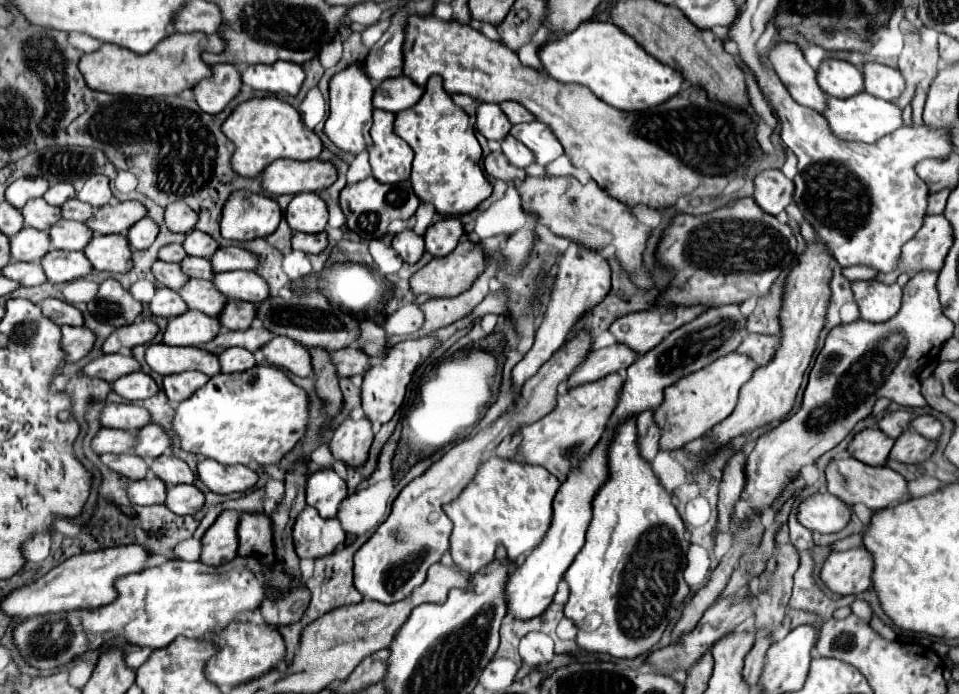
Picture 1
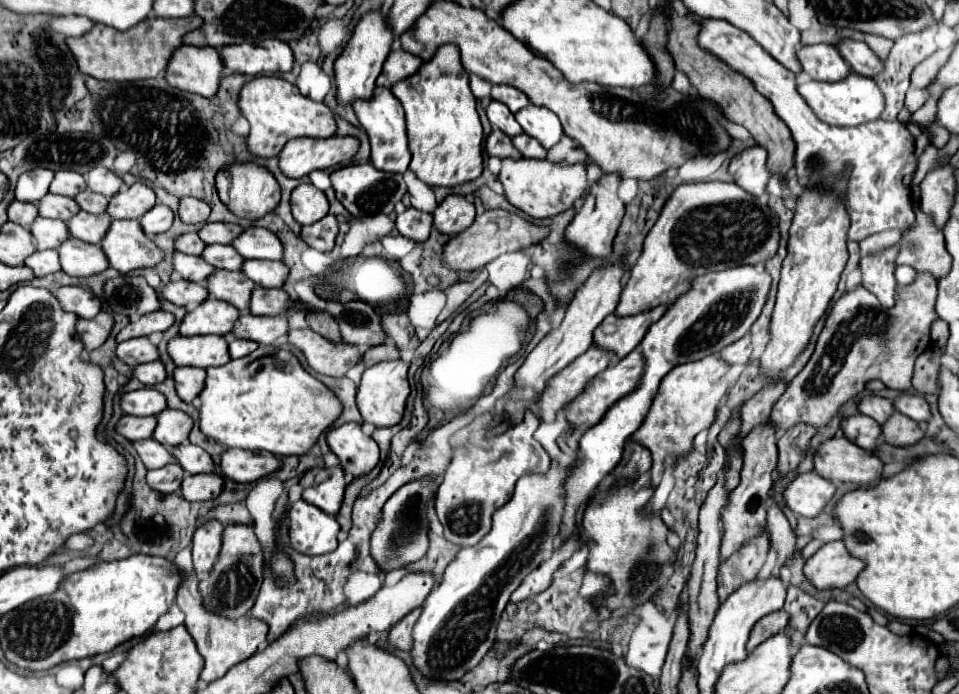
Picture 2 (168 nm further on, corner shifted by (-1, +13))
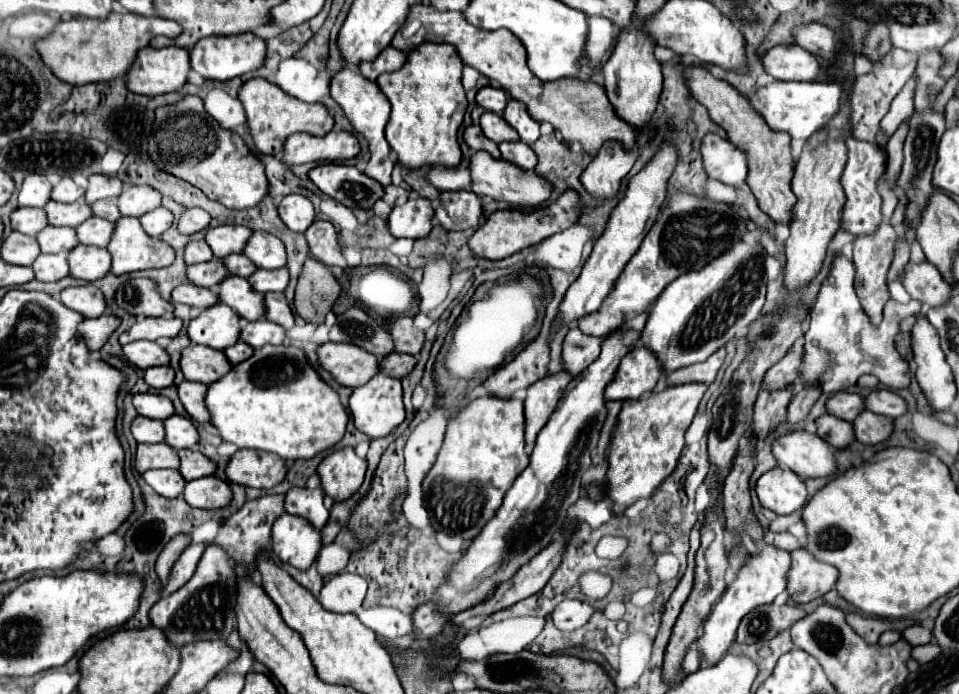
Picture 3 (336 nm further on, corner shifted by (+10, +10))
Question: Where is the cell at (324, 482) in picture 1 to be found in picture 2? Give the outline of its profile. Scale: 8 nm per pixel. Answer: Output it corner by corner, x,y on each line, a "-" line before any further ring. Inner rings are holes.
340,465
308,469
300,479
300,487
304,501
320,507
328,515
336,515
344,499
344,471

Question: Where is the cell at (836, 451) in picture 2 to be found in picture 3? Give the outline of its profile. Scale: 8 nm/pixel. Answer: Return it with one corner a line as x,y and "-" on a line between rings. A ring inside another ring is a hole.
791,430
773,440
771,452
777,466
793,470
799,478
835,476
837,466
827,442
807,430

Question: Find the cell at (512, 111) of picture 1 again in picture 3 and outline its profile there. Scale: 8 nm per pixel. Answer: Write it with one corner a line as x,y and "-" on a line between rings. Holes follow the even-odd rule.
483,86
483,88
477,92
477,104
479,104
483,110
495,112
495,114
503,114
503,110
505,110
505,106
507,106
507,98
505,98
505,92
503,92
501,88

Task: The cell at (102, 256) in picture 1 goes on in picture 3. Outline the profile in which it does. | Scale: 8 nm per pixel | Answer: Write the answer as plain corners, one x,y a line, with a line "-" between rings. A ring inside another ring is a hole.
121,218
115,224
107,250
113,256
111,272
117,276
135,270
165,268
175,260
175,250
167,242
143,232
137,218

